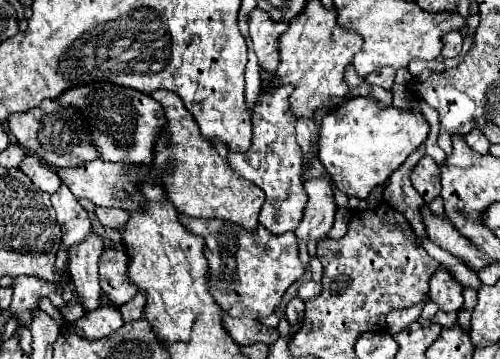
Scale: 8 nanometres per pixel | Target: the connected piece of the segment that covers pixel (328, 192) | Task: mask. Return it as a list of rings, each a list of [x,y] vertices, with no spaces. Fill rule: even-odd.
[[[329,176],[309,178],[309,180],[305,180],[303,186],[305,186],[309,200],[305,204],[303,220],[301,220],[299,228],[295,230],[295,234],[303,242],[321,240],[331,230],[333,216],[337,212],[333,188],[331,188],[331,178]]]

